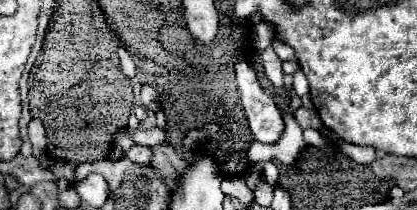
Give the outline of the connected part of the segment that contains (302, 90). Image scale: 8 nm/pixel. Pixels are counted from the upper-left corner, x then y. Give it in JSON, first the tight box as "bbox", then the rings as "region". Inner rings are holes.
{"bbox":[293,70,309,94],"region":[[[297,70],[297,72],[293,74],[293,78],[295,78],[295,82],[293,82],[293,90],[295,90],[297,94],[309,94],[309,82],[307,82],[305,74],[303,74],[301,70]]]}

